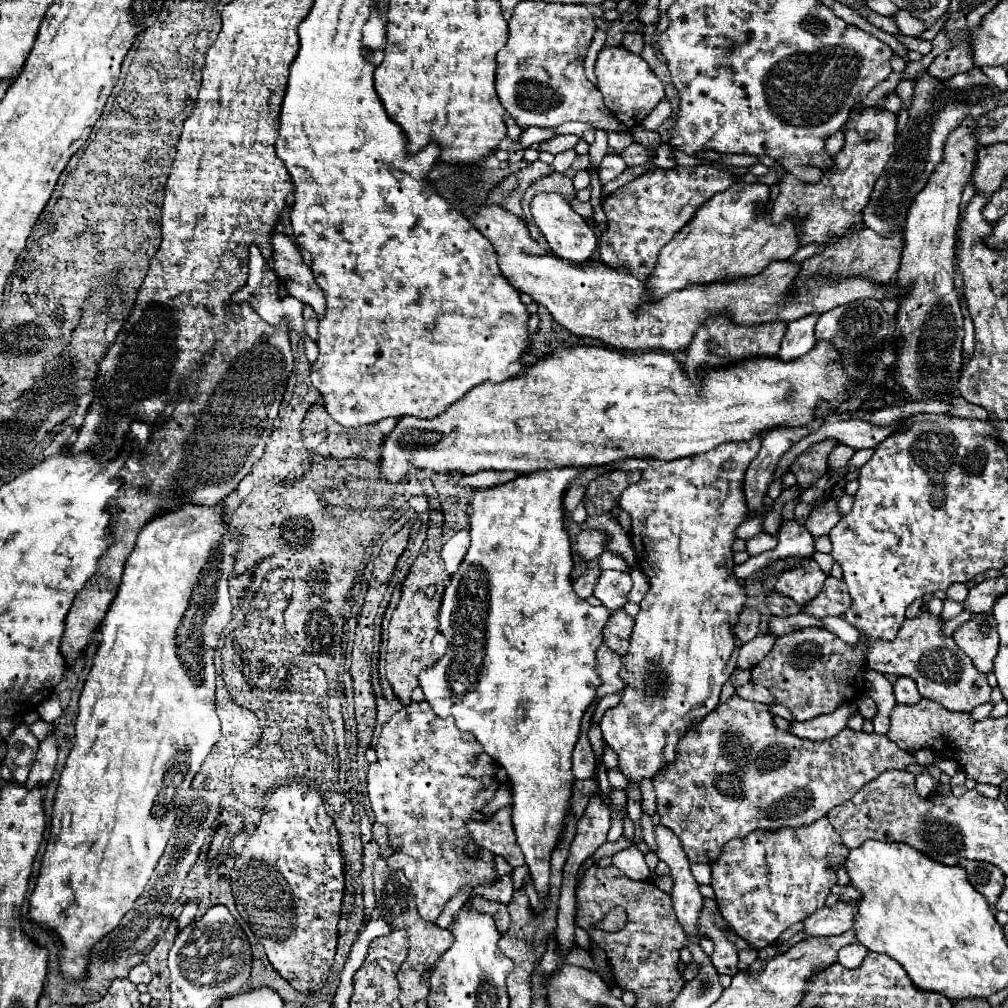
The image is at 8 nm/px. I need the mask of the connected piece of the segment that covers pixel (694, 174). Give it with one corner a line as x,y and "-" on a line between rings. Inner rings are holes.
706,165
680,167
678,171
658,169
630,181
604,203
608,229
600,235
602,261
612,269
626,269
644,281
652,273
660,249
694,217
694,211
716,193
726,191
732,183
736,183
736,177
728,171

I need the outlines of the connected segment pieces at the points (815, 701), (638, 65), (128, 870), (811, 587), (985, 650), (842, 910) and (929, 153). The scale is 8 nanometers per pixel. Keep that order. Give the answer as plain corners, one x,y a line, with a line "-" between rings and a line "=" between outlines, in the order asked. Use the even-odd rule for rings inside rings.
818,627
800,629
776,639
772,651
750,671
752,683
772,691
776,701
788,707
798,721
832,713
844,701
864,695
864,651
866,647
850,647
838,641
834,633
=
622,47
602,49
594,73
596,73
596,87
602,93
606,107
616,115
618,121
622,121
628,127
640,125
652,113
652,109
664,99
664,87
650,69
650,65
640,55
634,55
=
182,505
182,509
174,513
164,513
160,517
154,517
150,525
146,525
136,541
134,551
130,553
122,585
118,589
118,595
114,603
110,605
100,631
102,631
102,643
96,651
92,671
84,683
80,701
78,701
78,717
76,717
76,741
68,753
64,771
60,775
60,783
54,795
52,805
52,823
50,823
50,837
46,845
46,853
42,859
40,875
36,881
36,889
30,897
30,909
28,909
28,921
40,925
42,929
50,929
62,945
62,951
58,955
60,959
60,973
66,981
78,981
86,977
88,969
88,953
90,949
106,937
112,929
118,927
120,919
128,913
128,909
134,905
134,901
142,895
154,867
158,865
158,859
164,853
164,847
172,835
172,825
176,819
178,807
184,803
184,797
192,785
192,779
200,771
202,761
208,757
210,747
220,737
220,721
216,715
216,669
214,669
214,649
218,643
218,637
222,629
232,619
232,605
228,595
228,575
234,565
234,553
238,551
240,543
228,539
228,523
224,521
222,507
200,507
200,505
=
804,559
798,569
786,571
778,577
774,591
786,597
792,597
800,607
810,603
822,589
826,575
820,571
814,559
=
978,613
964,623
954,635
958,647
972,659
974,667
982,673
994,669
994,657
998,653
998,631
996,619
988,613
=
838,901
834,907
822,907
804,919
806,937
830,937
842,935
852,929
858,913
858,901
=
972,67
968,73
954,75
948,81
938,81
928,73
914,83
912,109
906,129
896,139
896,149
886,163
886,169
878,177
872,199
864,209
864,225
878,233
902,231
906,223
906,213
914,197
924,189
930,173
942,161
946,137
962,123
964,117
980,117
994,111
1000,99
1000,91
992,79
988,79
980,67

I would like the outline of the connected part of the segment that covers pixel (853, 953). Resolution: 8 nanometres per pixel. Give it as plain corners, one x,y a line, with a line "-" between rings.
854,943
854,945
846,945
840,949
838,953
838,963
844,965
846,969
854,969
858,965
862,965
862,961
866,959
868,949
862,943

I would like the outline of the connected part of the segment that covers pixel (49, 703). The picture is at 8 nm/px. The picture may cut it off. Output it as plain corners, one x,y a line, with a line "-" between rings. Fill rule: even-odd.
54,695
54,697
48,697
46,701
42,701
36,710
40,718
44,719
44,721
48,721
48,723
52,723
52,721
58,721
58,719
62,717
60,701
58,701
58,697
56,697
56,695

